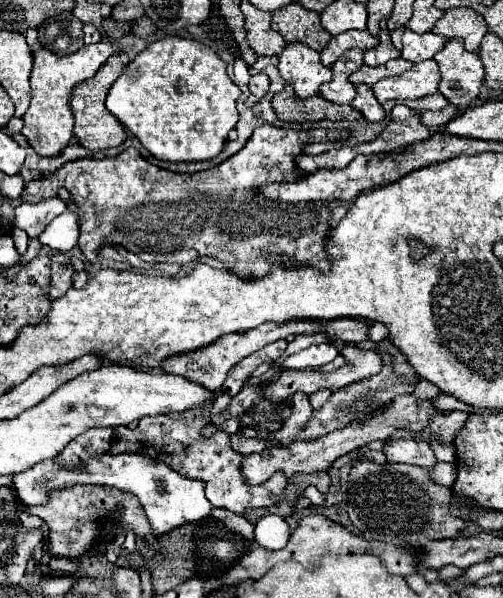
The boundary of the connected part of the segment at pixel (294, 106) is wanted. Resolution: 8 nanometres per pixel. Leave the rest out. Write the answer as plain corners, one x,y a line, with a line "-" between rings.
286,85
284,91
272,97
272,109
276,111
280,121
288,121
288,123
304,123
304,121
318,121
318,119
356,121
362,117
350,105
336,105
336,103
322,99
320,95
300,99
296,97
292,85

